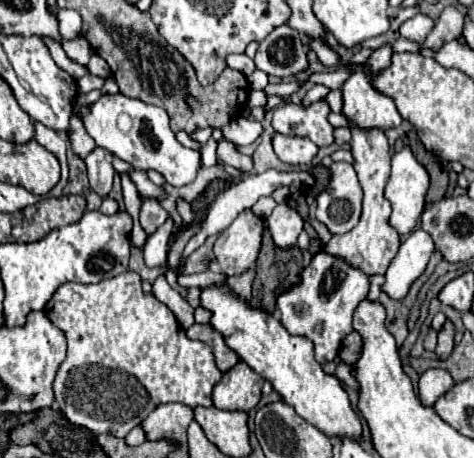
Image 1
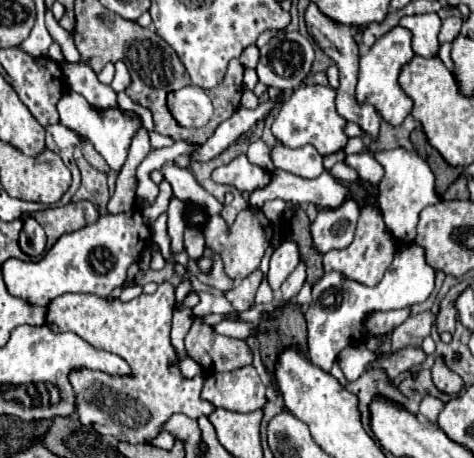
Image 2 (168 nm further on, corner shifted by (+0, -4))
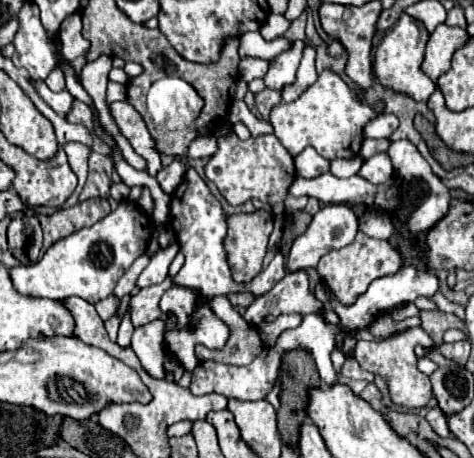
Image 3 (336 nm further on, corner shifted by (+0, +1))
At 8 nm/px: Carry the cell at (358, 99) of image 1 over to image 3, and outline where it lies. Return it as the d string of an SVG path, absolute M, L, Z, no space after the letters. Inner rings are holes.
M402 13L398 23L388 31L388 35L382 39L382 43L376 49L374 73L380 79L380 83L398 93L406 93L416 101L426 101L436 89L436 83L422 71L424 49L426 49L428 37L430 37L430 33L426 31L426 27L422 23L418 23L410 15Z

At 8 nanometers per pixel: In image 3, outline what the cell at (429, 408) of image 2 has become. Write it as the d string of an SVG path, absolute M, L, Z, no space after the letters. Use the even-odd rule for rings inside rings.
M432 407L426 415L426 421L430 423L430 427L436 431L438 437L448 437L450 435L450 429L448 429L448 421L446 417L442 415L442 411L438 411L438 407Z

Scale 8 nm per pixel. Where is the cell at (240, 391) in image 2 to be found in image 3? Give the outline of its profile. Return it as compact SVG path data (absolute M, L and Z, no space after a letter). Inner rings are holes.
M264 347L264 351L246 367L224 365L224 363L218 363L218 361L202 361L192 371L190 391L194 395L220 393L228 399L258 401L258 399L264 399L272 391L272 387L274 387L274 383L278 381L278 375L280 375L280 365L282 365L282 353L276 347Z

